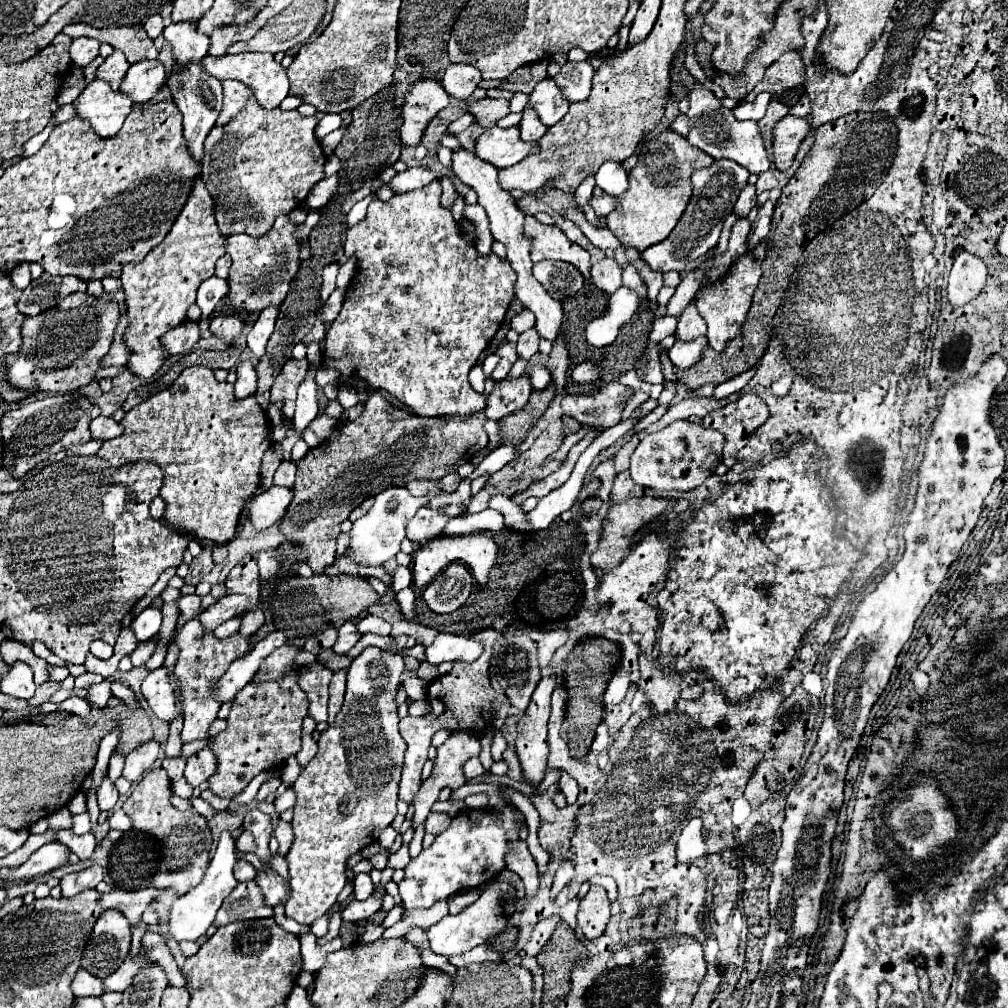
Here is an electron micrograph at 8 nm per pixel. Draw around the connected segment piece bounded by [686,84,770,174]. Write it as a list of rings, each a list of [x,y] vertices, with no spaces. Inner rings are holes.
[[[698,84],[698,88],[688,94],[688,98],[690,98],[690,110],[686,116],[688,116],[690,134],[686,138],[692,146],[704,150],[712,158],[734,160],[752,174],[760,174],[770,168],[770,158],[766,154],[766,148],[764,148],[764,142],[762,142],[756,122],[750,122],[750,120],[738,122],[734,118],[732,110],[724,108],[722,102],[712,94],[712,90],[708,90],[702,84]]]

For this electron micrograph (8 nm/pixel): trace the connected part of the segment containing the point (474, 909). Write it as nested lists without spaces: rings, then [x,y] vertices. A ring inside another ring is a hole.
[[[494,882],[494,886],[486,892],[482,892],[482,896],[472,904],[468,906],[466,910],[462,910],[460,914],[452,916],[448,914],[448,918],[442,918],[438,924],[430,926],[426,930],[426,936],[430,940],[430,948],[436,952],[436,954],[444,954],[444,956],[450,956],[450,954],[462,954],[466,950],[472,950],[474,946],[480,946],[486,942],[486,938],[498,934],[504,926],[506,926],[506,920],[504,920],[504,910],[502,910],[502,898],[508,890],[512,890],[514,886],[506,884],[506,882]]]

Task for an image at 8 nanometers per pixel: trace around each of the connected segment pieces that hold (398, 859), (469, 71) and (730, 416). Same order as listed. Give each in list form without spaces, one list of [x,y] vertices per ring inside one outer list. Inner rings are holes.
[[[402,846],[398,852],[390,854],[390,858],[388,858],[388,866],[390,866],[390,868],[404,868],[408,862],[410,862],[408,846]]]
[[[450,64],[442,78],[442,86],[450,96],[466,100],[474,92],[480,80],[482,80],[482,74],[478,68],[470,64]]]
[[[742,394],[738,400],[730,402],[728,406],[724,406],[720,410],[710,412],[706,418],[702,418],[702,426],[704,428],[714,428],[720,434],[724,434],[726,442],[723,448],[722,463],[728,468],[732,468],[732,464],[736,462],[738,452],[748,444],[748,438],[752,436],[752,432],[760,424],[764,424],[766,418],[768,418],[768,406],[762,402],[762,398],[758,398],[756,394]]]

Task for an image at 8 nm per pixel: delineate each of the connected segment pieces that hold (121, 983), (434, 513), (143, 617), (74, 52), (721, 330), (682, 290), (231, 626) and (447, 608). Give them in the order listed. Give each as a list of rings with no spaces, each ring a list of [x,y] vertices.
[[[144,948],[140,950],[140,956],[136,960],[130,960],[126,958],[124,964],[114,972],[110,974],[106,980],[104,980],[104,986],[106,986],[106,992],[123,992],[132,984],[132,976],[142,968],[146,966],[150,960],[146,958],[144,954]]]
[[[420,508],[416,516],[408,522],[406,536],[416,544],[426,544],[430,538],[436,538],[438,534],[442,534],[446,522],[448,522],[448,516],[442,514],[440,510]]]
[[[144,608],[134,620],[132,620],[132,632],[136,634],[136,638],[140,642],[144,640],[150,640],[152,636],[158,634],[160,630],[160,624],[162,624],[162,612],[156,610],[156,608]]]
[[[72,38],[72,44],[70,44],[70,58],[72,62],[84,66],[84,64],[90,64],[96,56],[98,56],[98,46],[100,42],[92,40],[92,38]]]
[[[762,240],[756,248],[748,250],[744,256],[740,256],[734,266],[726,272],[726,276],[722,278],[720,284],[714,284],[706,290],[700,290],[698,296],[696,296],[696,306],[698,306],[698,312],[700,316],[706,320],[708,324],[708,344],[718,352],[726,346],[728,340],[740,336],[740,326],[744,324],[744,318],[746,318],[746,312],[750,308],[750,302],[752,302],[752,294],[758,286],[758,280],[760,280],[760,264],[766,256],[766,250],[768,250],[768,242]]]
[[[690,272],[676,288],[674,296],[670,298],[668,306],[666,306],[666,316],[674,316],[678,318],[682,314],[682,310],[692,302],[692,298],[698,292],[698,278],[694,278],[694,272]]]
[[[234,618],[234,620],[228,620],[228,622],[224,622],[222,626],[218,626],[218,628],[214,630],[214,636],[216,636],[218,640],[226,640],[226,638],[230,638],[232,634],[236,634],[238,628],[240,628],[240,620]]]
[[[450,564],[444,568],[444,578],[434,578],[424,588],[424,602],[432,612],[448,614],[458,610],[470,596],[472,590],[472,574],[462,564]]]

